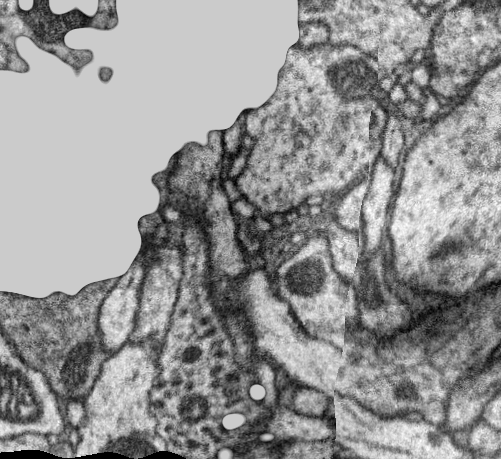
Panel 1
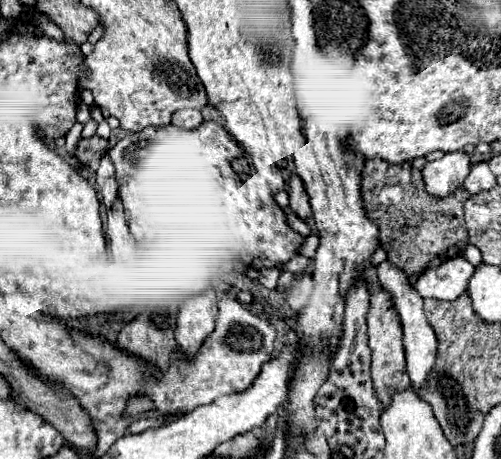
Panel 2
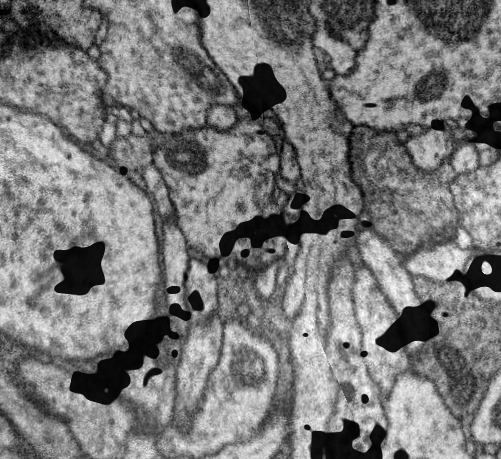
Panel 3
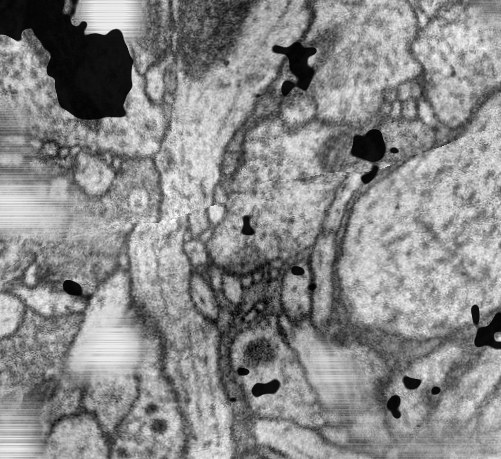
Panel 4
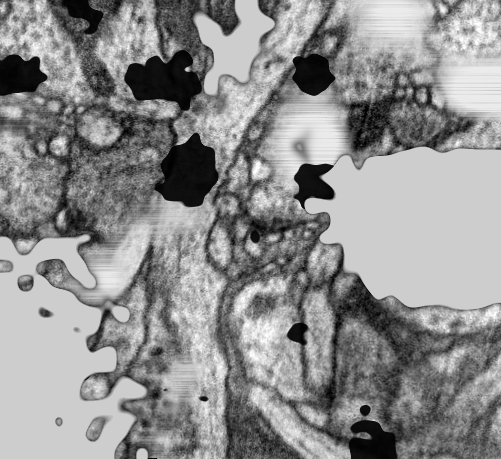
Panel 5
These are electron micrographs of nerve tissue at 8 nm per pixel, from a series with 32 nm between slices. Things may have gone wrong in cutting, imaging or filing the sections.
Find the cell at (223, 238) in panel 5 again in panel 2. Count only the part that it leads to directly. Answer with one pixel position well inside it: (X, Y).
(300, 295)

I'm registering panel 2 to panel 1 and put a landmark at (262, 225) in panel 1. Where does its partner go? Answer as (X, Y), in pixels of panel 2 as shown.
(284, 283)

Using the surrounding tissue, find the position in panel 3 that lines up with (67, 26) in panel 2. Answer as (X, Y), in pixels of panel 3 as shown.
(69, 38)

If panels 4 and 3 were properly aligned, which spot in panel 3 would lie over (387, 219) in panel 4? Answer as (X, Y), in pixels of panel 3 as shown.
(120, 223)

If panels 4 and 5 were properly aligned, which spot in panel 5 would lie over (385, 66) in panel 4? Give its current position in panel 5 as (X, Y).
(400, 55)

